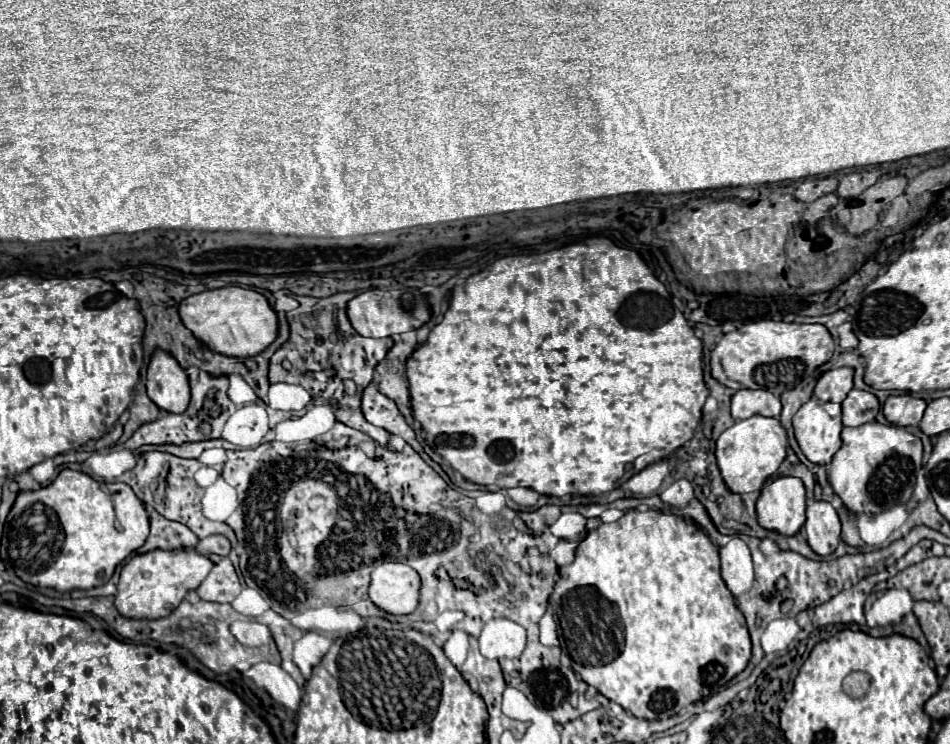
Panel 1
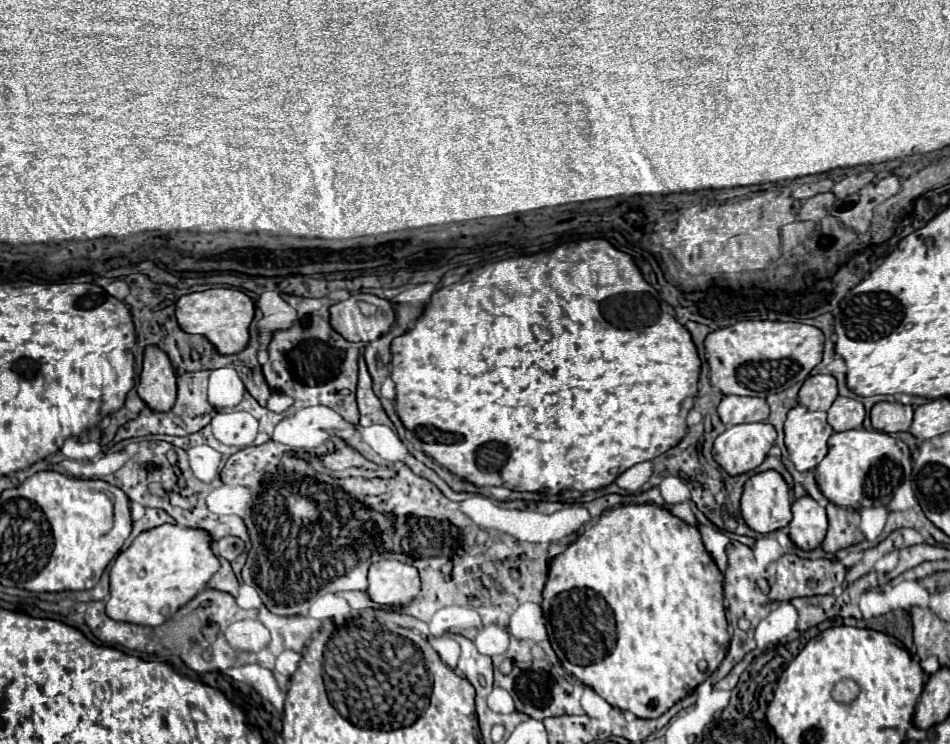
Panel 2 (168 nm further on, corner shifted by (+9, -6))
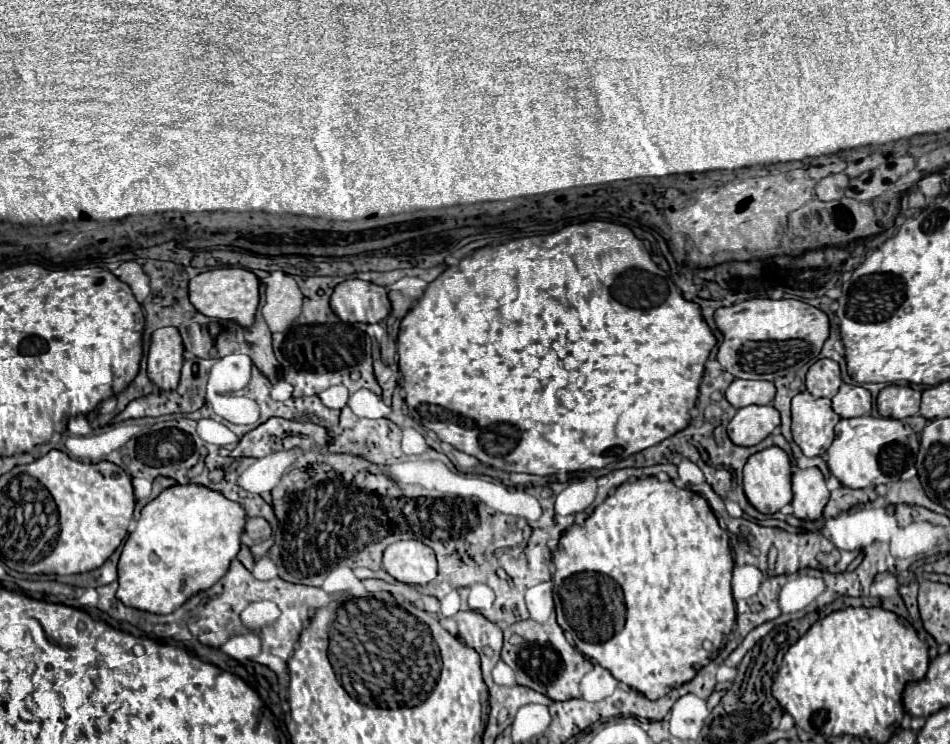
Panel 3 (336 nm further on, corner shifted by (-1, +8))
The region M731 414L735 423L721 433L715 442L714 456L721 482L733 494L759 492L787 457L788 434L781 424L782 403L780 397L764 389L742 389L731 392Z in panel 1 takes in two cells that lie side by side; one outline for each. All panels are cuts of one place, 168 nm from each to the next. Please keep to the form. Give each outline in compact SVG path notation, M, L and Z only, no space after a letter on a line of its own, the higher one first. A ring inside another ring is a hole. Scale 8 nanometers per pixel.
M742 389L731 394L730 412L735 421L755 415L780 419L782 403L773 393L764 389Z
M755 415L737 420L720 435L714 450L717 469L726 489L737 495L761 491L767 479L773 476L785 461L790 449L787 431L778 418Z

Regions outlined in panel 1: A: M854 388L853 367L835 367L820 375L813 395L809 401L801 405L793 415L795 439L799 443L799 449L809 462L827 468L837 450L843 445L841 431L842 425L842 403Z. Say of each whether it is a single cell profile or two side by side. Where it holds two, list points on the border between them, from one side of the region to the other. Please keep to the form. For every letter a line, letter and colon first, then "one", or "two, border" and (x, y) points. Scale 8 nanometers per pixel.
A: two, border (814, 394), (822, 401), (841, 403)

